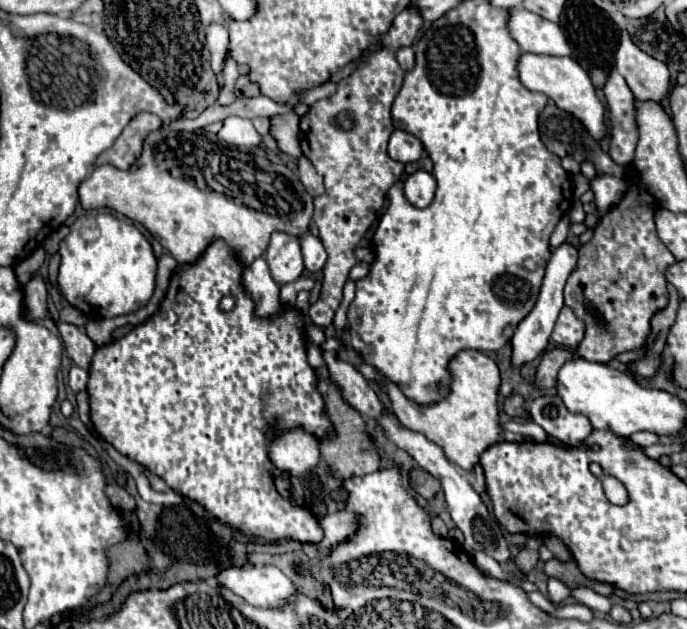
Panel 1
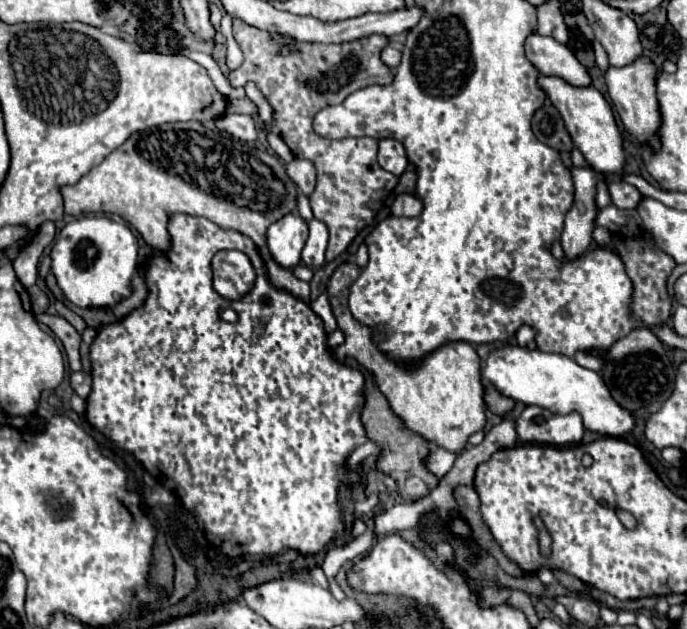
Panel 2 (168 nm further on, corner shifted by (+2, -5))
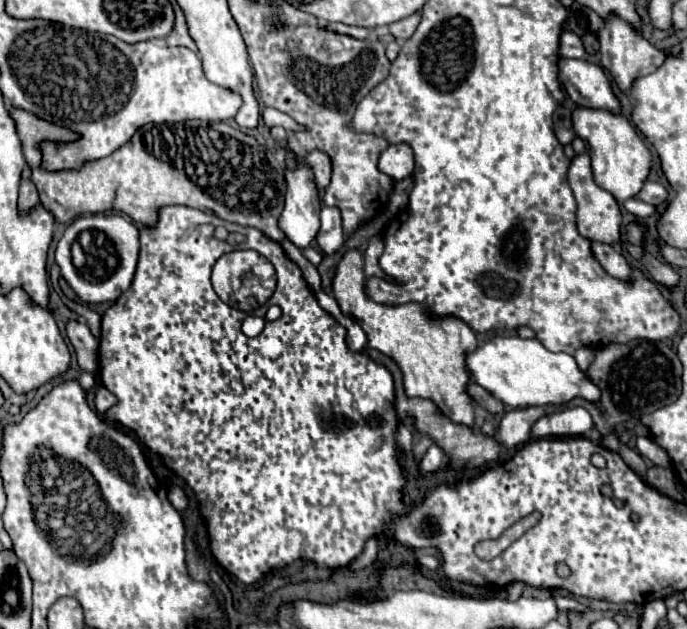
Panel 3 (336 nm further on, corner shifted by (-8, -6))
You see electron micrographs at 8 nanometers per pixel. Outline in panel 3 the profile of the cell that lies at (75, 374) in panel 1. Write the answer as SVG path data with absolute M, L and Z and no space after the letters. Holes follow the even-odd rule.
M103 385L95 391L95 407L97 407L97 411L99 413L103 413L103 411L107 411L111 405L115 405L117 403L117 399L115 399L115 395L111 395Z

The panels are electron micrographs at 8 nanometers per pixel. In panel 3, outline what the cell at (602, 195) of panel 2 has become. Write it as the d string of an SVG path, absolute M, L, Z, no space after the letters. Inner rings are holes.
M630 198L624 203L624 208L639 218L647 218L656 212L656 208L648 203Z

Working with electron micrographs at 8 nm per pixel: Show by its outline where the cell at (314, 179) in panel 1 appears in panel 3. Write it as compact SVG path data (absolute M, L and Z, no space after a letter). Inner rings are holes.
M311 151L305 161L303 161L307 167L311 167L313 171L313 181L317 185L319 191L323 191L327 185L329 185L329 179L331 179L331 159L323 153L323 151Z

